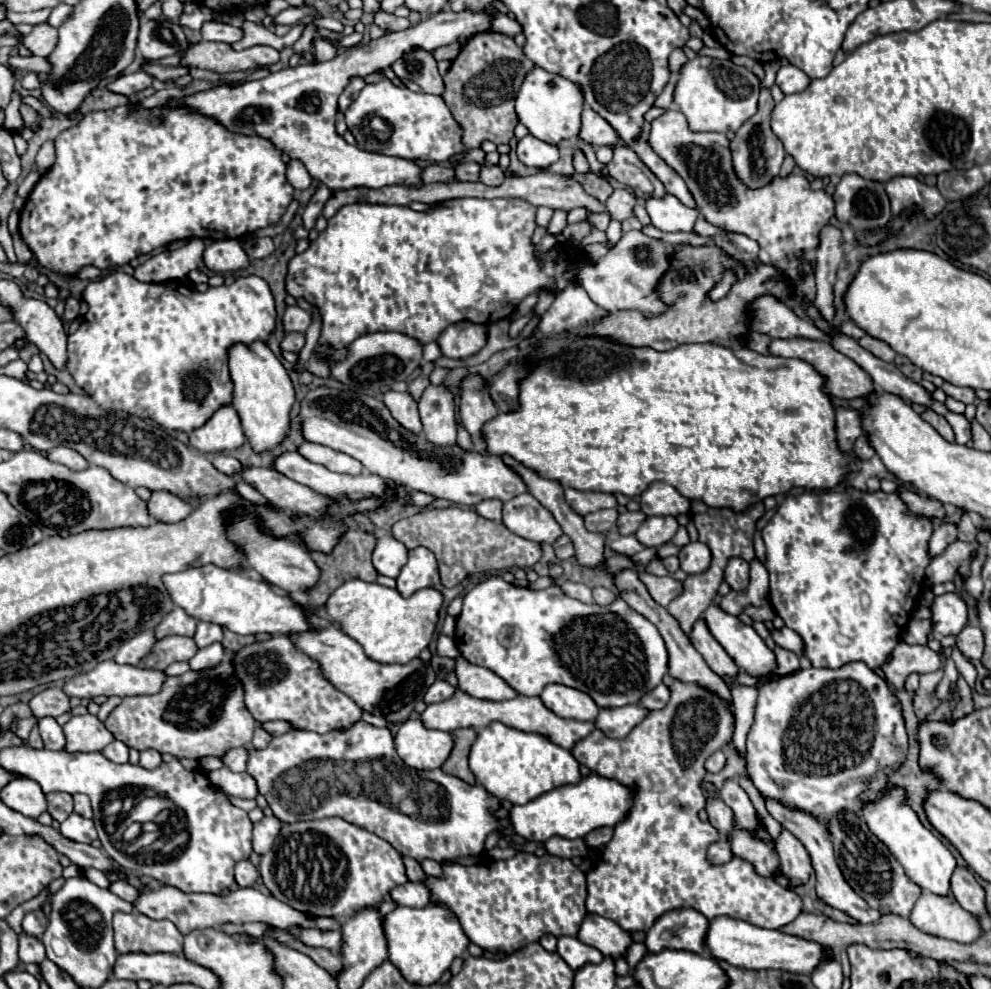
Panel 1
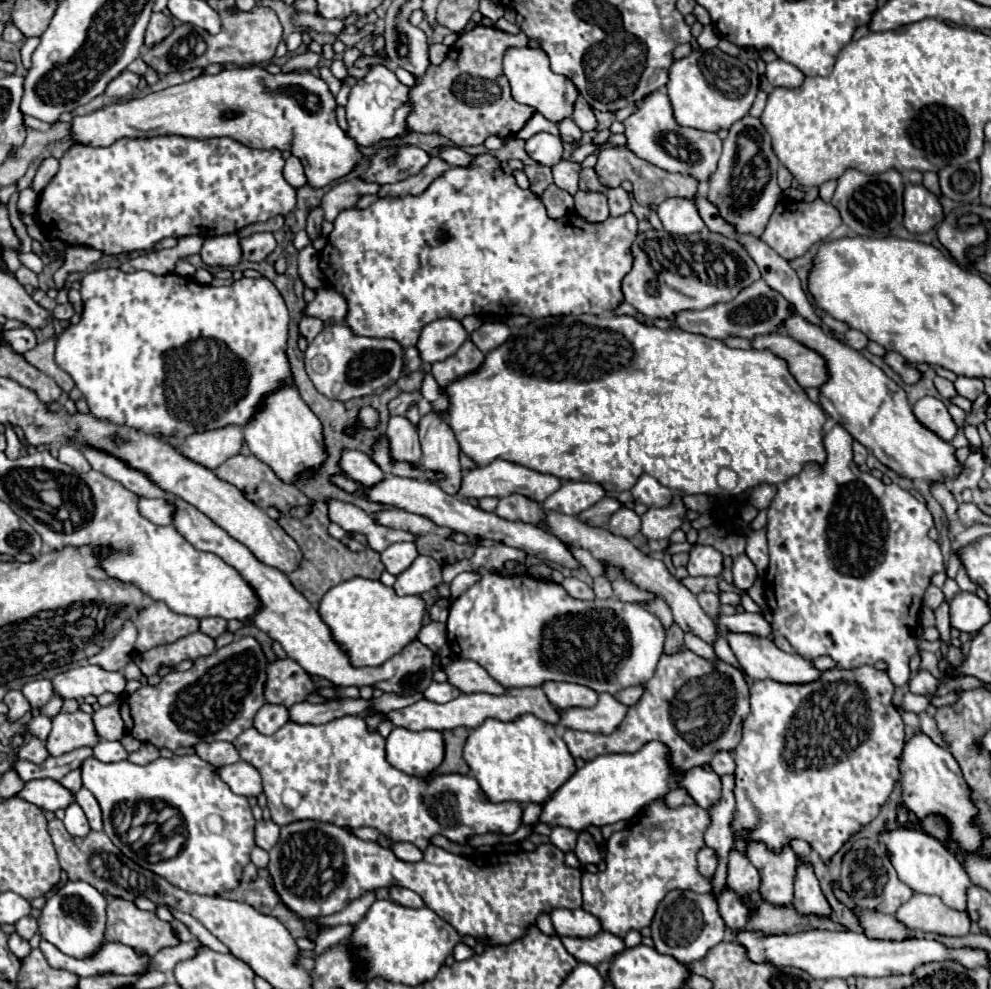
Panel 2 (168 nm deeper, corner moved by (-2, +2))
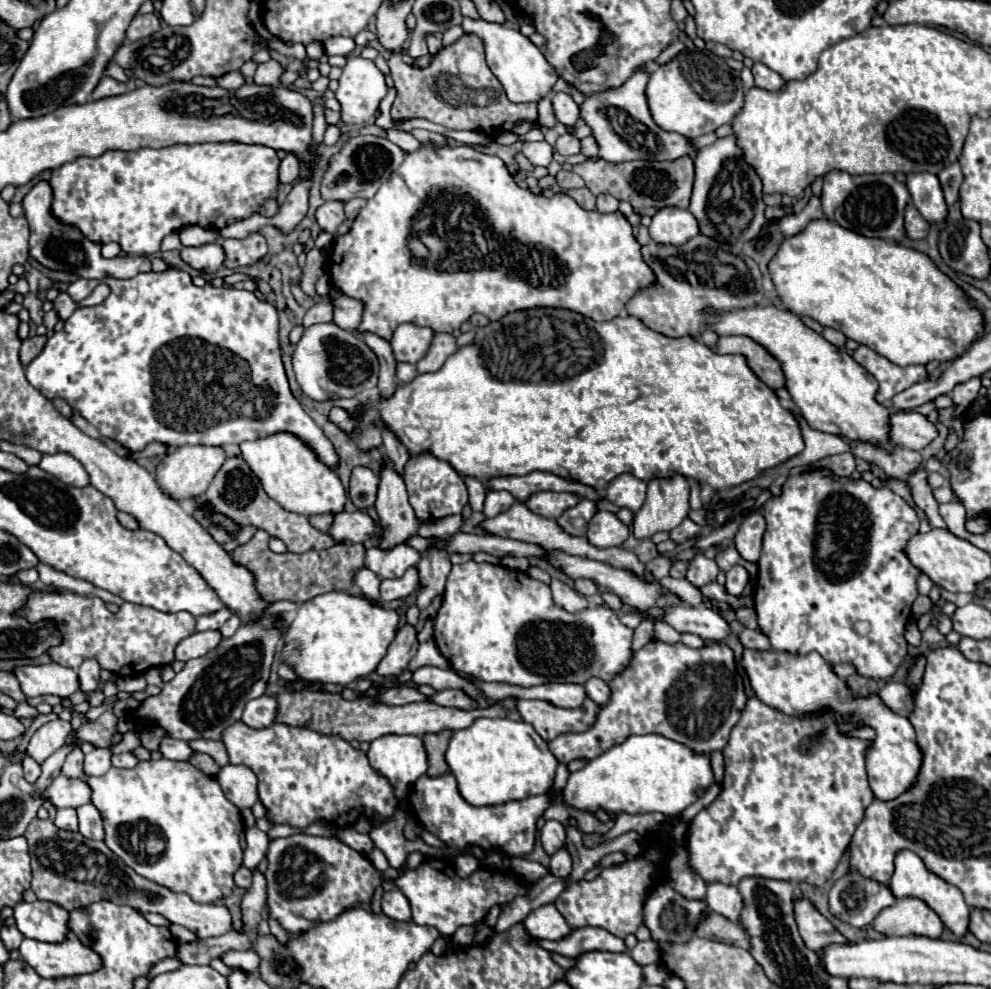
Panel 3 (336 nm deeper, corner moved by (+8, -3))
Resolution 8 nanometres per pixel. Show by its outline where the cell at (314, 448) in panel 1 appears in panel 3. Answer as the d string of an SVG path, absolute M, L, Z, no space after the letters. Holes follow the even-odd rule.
M354 467L350 475L350 501L358 509L368 509L376 501L376 489L378 489L378 477L368 467Z

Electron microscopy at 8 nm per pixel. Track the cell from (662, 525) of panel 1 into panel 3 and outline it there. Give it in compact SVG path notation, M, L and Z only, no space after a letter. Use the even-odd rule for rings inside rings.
M682 475L648 481L646 503L634 515L634 537L650 539L658 531L678 527L690 511L688 495L690 487Z

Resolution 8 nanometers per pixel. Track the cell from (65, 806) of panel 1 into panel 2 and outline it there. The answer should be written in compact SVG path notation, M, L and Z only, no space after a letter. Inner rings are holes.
M76 768L76 770L72 770L72 772L68 772L62 780L60 780L68 790L72 790L72 792L78 792L80 788L82 788L82 776L80 776L80 768Z

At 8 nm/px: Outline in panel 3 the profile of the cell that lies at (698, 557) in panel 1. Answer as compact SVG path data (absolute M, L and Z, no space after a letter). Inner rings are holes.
M698 553L690 565L688 565L688 571L686 571L686 579L696 585L696 587L702 587L706 583L712 583L718 575L718 565L714 559L708 559L704 553Z

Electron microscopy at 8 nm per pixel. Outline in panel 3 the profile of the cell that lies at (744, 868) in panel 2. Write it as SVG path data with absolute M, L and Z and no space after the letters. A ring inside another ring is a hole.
M708 885L708 893L706 893L706 901L708 907L732 921L736 921L740 917L742 911L742 895L738 891L736 885Z

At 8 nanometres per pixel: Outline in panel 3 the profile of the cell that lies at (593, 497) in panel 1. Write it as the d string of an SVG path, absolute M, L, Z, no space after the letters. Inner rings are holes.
M542 491L532 495L526 501L526 507L542 517L548 519L558 519L566 509L574 507L580 501L580 497L576 493L554 493L554 491Z

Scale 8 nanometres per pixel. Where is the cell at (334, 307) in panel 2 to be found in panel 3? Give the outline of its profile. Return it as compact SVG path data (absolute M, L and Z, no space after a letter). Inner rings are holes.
M326 295L324 299L328 299L332 303L332 321L346 329L346 331L354 331L360 323L360 317L362 317L362 303L356 301L356 299L350 299L346 295Z

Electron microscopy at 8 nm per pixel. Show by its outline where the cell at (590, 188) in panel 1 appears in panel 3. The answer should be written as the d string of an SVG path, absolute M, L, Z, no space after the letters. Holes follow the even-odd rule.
M560 171L560 173L556 175L556 183L560 185L560 189L562 189L562 191L584 187L584 181L582 181L576 173L572 173L572 171Z

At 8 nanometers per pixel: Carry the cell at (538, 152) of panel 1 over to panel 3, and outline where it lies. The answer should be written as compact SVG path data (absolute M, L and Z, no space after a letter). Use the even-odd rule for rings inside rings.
M540 141L540 143L524 143L522 153L528 157L528 161L534 167L538 167L538 165L548 167L550 161L552 161L552 147L546 141Z

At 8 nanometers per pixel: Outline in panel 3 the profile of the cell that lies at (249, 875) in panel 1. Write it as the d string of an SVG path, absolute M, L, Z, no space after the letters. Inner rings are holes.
M240 867L240 869L234 873L234 883L236 883L238 887L248 889L250 883L252 883L252 871L246 869L246 867Z

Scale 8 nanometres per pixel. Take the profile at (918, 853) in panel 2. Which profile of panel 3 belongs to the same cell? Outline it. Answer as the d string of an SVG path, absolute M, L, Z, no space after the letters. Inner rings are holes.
M902 849L896 853L894 859L894 873L890 877L890 889L894 893L894 897L918 897L922 899L928 907L932 907L938 917L942 919L942 923L958 937L962 937L968 931L968 913L970 907L966 905L960 889L954 889L954 885L942 881L936 873L930 873L930 869L926 869L924 861L910 849Z

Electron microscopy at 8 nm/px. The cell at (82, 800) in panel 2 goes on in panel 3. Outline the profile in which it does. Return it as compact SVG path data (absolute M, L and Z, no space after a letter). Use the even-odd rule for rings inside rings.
M86 803L86 805L78 807L76 811L78 811L78 819L80 819L80 833L88 839L102 841L104 829L102 829L102 817L100 817L98 809L92 803Z

